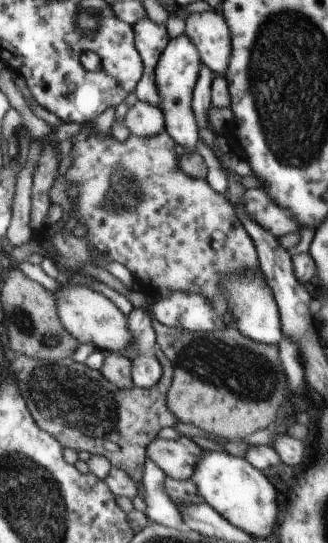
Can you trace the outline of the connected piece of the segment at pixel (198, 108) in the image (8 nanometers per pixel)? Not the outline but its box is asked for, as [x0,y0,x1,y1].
[192,63,216,150]

